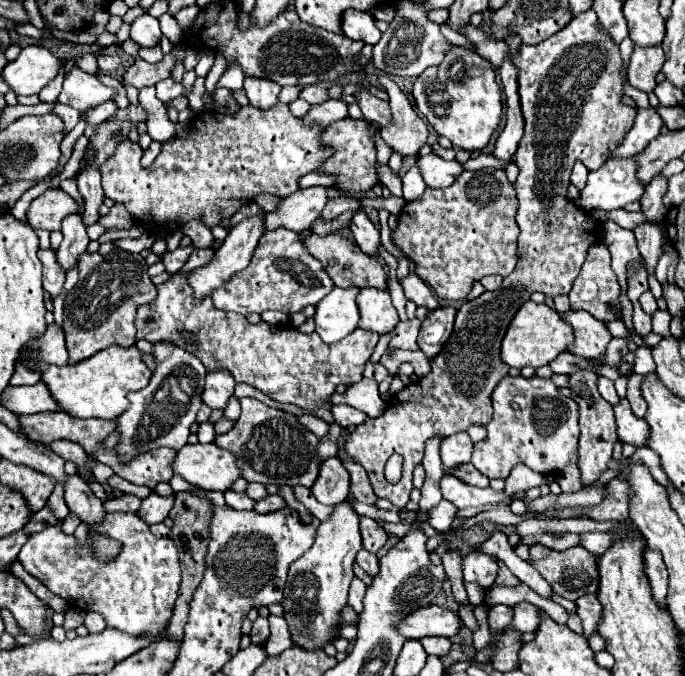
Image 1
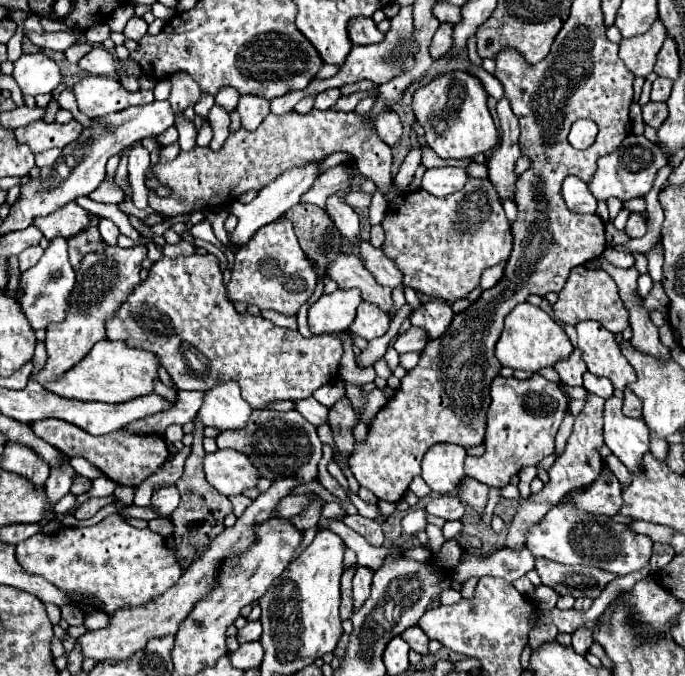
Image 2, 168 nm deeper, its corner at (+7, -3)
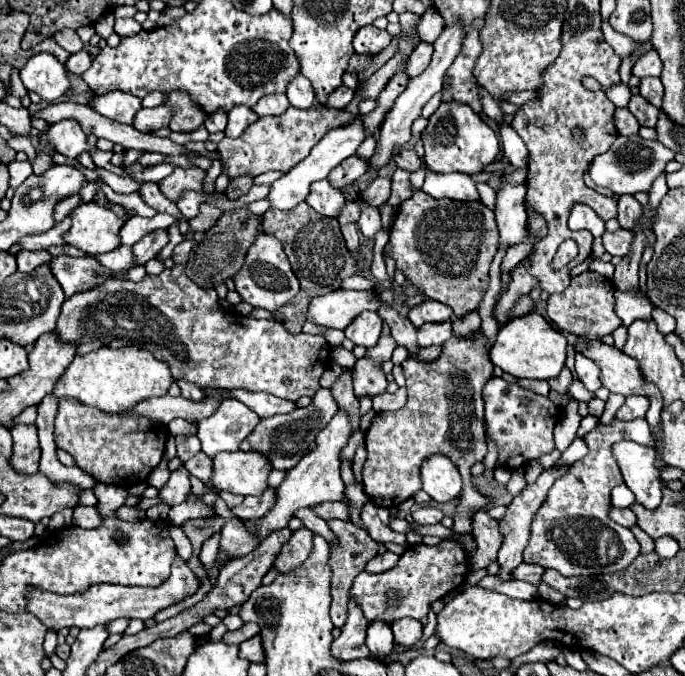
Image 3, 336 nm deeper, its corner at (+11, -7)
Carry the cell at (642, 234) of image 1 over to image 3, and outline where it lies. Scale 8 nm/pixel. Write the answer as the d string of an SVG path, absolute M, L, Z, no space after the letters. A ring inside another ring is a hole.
M621 196L619 198L619 216L617 216L617 220L619 220L621 228L633 230L641 220L641 212L643 212L643 208L633 196Z

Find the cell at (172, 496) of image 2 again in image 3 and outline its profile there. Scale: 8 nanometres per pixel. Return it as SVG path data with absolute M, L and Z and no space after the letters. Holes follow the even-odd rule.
M179 468L179 470L171 472L169 482L159 490L159 498L161 498L161 502L165 502L171 508L171 506L185 502L189 490L191 490L189 472L185 468Z

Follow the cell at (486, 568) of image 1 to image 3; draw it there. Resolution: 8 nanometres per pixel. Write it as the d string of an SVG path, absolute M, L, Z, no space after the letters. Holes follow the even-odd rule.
M519 564L515 570L513 570L513 574L511 574L511 578L513 580L525 580L525 582L529 582L529 584L539 584L541 582L541 574L543 574L543 568L541 566L533 566L533 564Z

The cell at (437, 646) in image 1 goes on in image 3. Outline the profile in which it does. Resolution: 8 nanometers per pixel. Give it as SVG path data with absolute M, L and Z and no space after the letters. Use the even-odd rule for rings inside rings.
M399 618L391 624L393 634L395 634L395 644L411 648L421 640L423 634L423 624L413 618Z

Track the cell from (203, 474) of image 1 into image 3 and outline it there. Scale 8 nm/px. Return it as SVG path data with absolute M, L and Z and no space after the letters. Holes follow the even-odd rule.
M219 452L213 458L213 486L219 492L231 492L241 496L259 496L267 488L267 476L269 476L269 460L257 452Z

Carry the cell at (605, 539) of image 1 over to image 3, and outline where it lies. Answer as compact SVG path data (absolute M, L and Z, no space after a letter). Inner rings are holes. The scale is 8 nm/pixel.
M645 418L621 422L613 420L611 426L597 426L583 438L589 446L589 454L575 462L569 476L563 476L553 484L549 496L541 508L541 516L533 522L529 546L523 552L527 564L539 564L543 568L555 568L563 576L589 576L589 574L615 574L625 570L639 556L639 542L629 528L623 528L609 520L611 488L623 484L617 462L611 454L611 444L619 440L633 440L637 444L655 446L655 438Z

